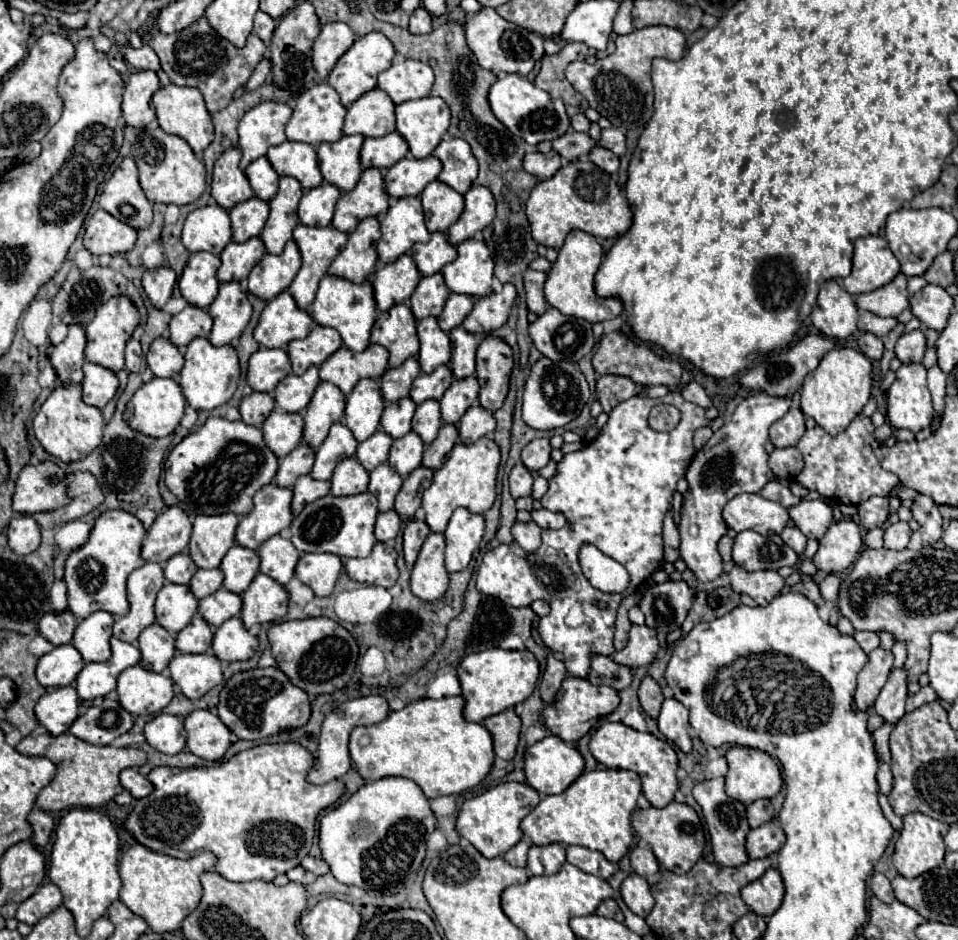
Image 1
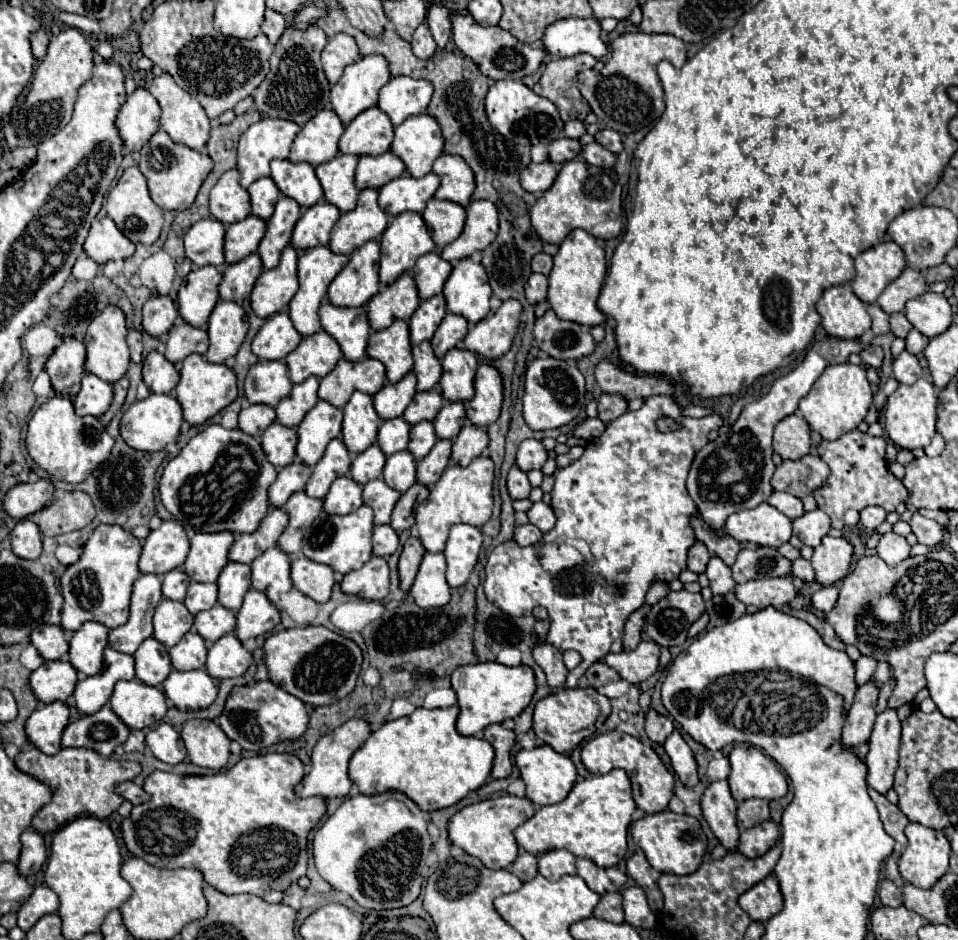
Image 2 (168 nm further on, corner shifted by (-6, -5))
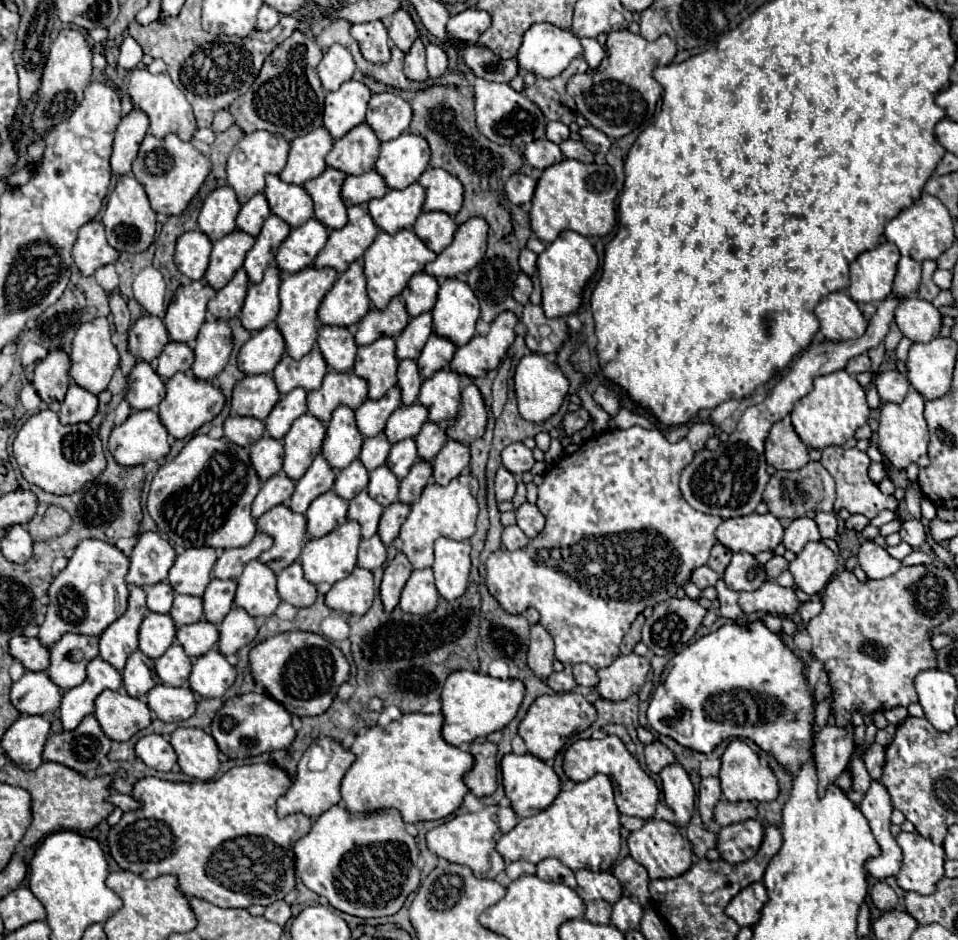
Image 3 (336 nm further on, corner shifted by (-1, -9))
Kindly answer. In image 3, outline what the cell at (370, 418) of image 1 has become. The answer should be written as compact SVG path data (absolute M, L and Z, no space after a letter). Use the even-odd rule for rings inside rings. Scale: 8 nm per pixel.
M336 408L332 420L326 424L326 436L322 442L322 456L334 470L346 468L360 454L360 444L364 438L356 432L356 422L352 420L352 408Z

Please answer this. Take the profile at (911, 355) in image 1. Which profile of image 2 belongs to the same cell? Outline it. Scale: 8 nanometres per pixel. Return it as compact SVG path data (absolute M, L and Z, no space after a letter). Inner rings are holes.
M903 350L895 362L893 362L893 376L901 382L901 384L913 384L915 380L919 380L923 374L923 368L917 360L915 354L911 354L909 350Z

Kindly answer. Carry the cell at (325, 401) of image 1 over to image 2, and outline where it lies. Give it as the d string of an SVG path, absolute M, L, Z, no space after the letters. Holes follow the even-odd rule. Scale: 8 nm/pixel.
M319 400L303 418L303 422L297 426L299 432L299 444L297 444L297 456L303 464L315 466L321 456L325 454L327 444L333 438L341 436L343 426L343 410Z

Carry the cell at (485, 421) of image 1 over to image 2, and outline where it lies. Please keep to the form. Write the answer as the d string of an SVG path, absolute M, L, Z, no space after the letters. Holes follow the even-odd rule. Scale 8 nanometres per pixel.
M465 424L459 432L459 436L453 440L451 458L457 464L469 464L469 460L483 454L487 444L489 444L487 428L481 428L475 424Z

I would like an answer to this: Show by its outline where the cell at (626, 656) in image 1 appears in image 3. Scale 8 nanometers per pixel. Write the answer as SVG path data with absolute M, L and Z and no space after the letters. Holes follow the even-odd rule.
M636 654L618 656L608 668L598 670L600 682L592 690L600 698L610 702L626 700L640 690L648 672L650 672L650 662L646 658Z

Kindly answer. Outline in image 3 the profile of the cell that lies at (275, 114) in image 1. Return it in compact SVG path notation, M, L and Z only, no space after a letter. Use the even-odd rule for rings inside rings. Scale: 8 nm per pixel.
M262 130L246 134L236 144L236 148L232 150L228 164L226 164L226 182L236 192L240 204L248 202L252 196L256 196L264 190L264 176L266 174L280 174L282 172L282 168L286 166L288 148L290 148L290 144L282 136L262 132Z

